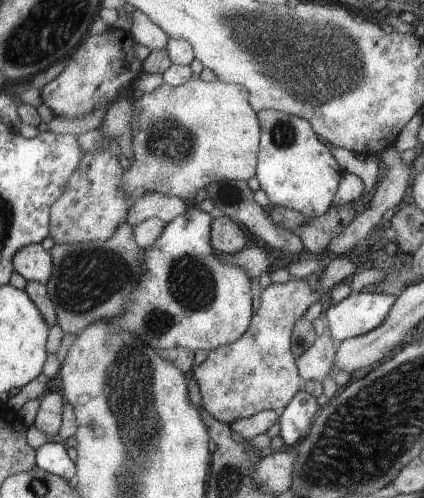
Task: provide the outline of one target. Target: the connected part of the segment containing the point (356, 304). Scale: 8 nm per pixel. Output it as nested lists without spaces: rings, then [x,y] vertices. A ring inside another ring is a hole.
[[[352,291],[348,298],[325,310],[327,333],[341,344],[348,338],[374,331],[389,317],[394,298],[391,294]]]

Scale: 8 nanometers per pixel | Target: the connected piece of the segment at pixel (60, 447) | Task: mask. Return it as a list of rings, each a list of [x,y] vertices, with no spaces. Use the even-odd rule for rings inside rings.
[[[49,439],[44,446],[38,448],[38,467],[70,482],[76,468],[75,463],[68,457],[67,450],[64,442]]]

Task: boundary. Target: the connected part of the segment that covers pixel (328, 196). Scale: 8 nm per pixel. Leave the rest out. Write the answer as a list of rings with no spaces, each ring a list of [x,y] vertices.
[[[260,110],[258,114],[262,114],[262,154],[258,154],[257,171],[260,190],[266,193],[270,205],[296,210],[308,219],[322,217],[339,190],[340,164],[304,118],[276,110]]]

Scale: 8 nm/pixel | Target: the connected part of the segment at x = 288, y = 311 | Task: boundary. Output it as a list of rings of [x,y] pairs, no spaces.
[[[340,255],[324,268],[323,274],[319,274],[316,288],[307,284],[305,279],[291,279],[286,284],[272,283],[262,290],[260,307],[250,322],[249,330],[237,342],[210,350],[206,360],[191,372],[200,387],[206,413],[213,420],[229,426],[233,421],[258,412],[287,409],[304,385],[292,352],[294,326],[314,302],[350,278],[357,269],[358,266],[349,258]]]

